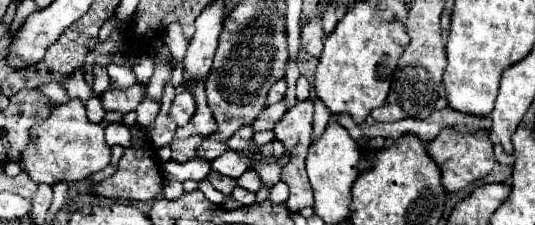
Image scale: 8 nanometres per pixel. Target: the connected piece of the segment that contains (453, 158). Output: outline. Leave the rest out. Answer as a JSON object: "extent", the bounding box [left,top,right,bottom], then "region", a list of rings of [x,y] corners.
{"extent":[426,130,494,192],"region":[[[446,130],[436,140],[426,144],[426,152],[440,168],[442,186],[446,188],[446,192],[458,192],[464,186],[488,176],[494,168],[492,142],[490,142],[488,132],[484,132],[484,130],[480,130],[476,134],[456,134],[454,130]]]}

